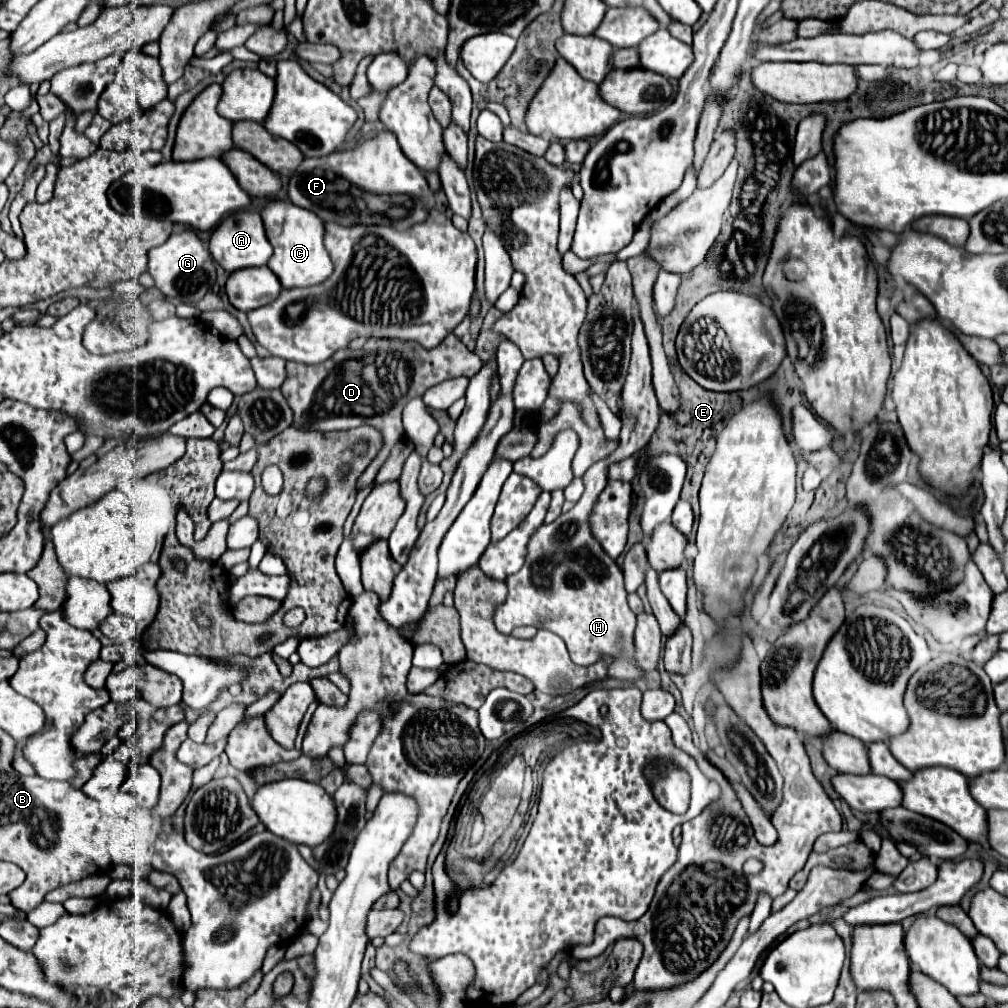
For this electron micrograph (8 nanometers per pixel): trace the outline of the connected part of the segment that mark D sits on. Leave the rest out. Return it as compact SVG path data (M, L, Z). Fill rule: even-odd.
M448 333L444 341L434 347L426 349L420 343L414 341L400 341L400 339L368 339L362 349L352 351L350 347L336 351L328 361L320 365L302 365L302 363L286 363L286 381L282 385L282 393L288 401L288 405L294 411L294 427L298 429L314 429L314 431L342 431L352 429L360 425L370 425L382 433L382 447L380 453L374 457L374 461L368 465L368 469L362 473L362 479L358 479L358 489L372 483L378 469L386 461L392 445L404 435L402 427L402 409L404 405L414 399L422 397L426 389L448 381L456 377L474 377L480 371L482 363L480 359L464 345L454 333Z

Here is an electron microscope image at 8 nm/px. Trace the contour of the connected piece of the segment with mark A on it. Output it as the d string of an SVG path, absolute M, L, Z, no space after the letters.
M250 211L250 213L226 217L226 221L222 221L222 225L218 225L218 229L210 237L210 253L228 273L234 273L238 269L246 269L246 267L266 265L272 255L272 247L266 239L264 223L262 223L260 215Z

